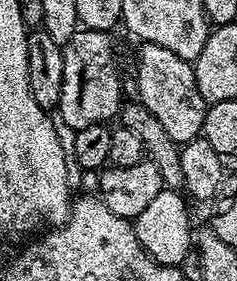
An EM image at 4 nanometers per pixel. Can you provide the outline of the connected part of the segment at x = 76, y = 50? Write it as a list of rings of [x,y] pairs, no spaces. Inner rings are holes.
[[[80,30],[64,45],[64,84],[60,90],[60,102],[56,109],[59,121],[79,132],[84,126],[104,124],[119,115],[124,104],[122,80],[118,77],[118,64],[114,61],[114,40],[110,32]]]

